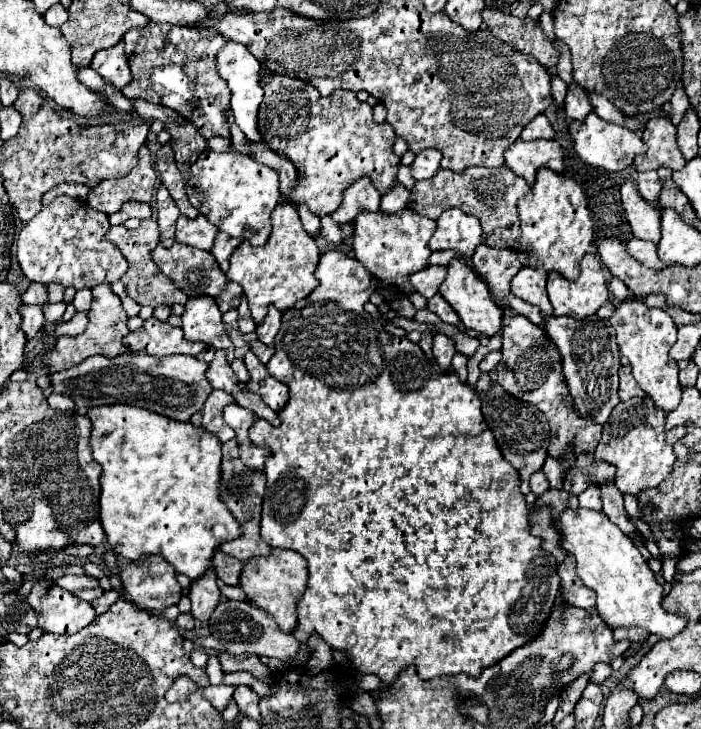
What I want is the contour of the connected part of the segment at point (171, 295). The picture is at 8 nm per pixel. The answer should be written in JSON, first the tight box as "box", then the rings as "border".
{"box":[106,219,188,307],"border":[[[146,219],[140,223],[140,227],[136,229],[126,229],[124,225],[122,227],[110,227],[110,231],[106,233],[108,239],[112,243],[118,245],[118,249],[126,255],[128,259],[128,273],[122,277],[122,283],[126,287],[126,293],[128,297],[132,297],[134,301],[138,301],[140,305],[150,305],[150,307],[156,307],[156,305],[168,305],[172,307],[174,303],[186,303],[188,297],[184,293],[178,293],[176,285],[160,273],[160,269],[156,267],[156,263],[152,261],[152,249],[158,245],[158,223],[154,219]]]}

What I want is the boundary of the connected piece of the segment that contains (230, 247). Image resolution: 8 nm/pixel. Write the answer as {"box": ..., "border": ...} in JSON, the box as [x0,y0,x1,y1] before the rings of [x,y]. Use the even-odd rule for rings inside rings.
{"box":[210,233,242,271],"border":[[[218,233],[218,235],[216,235],[210,253],[216,257],[216,261],[218,261],[218,265],[220,265],[222,271],[228,271],[228,267],[230,267],[230,255],[232,255],[232,251],[234,251],[240,243],[242,243],[242,241],[238,241],[236,237],[230,237],[230,235],[226,235],[226,233]]]}

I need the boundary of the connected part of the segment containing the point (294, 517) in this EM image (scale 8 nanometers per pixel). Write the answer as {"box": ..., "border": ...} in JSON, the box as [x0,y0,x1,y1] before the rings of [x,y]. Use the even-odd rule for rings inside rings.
{"box":[250,249,560,683],"border":[[[330,249],[326,251],[322,257],[320,257],[320,263],[318,263],[318,269],[316,269],[316,277],[320,279],[320,285],[302,301],[298,301],[298,305],[294,305],[294,309],[288,309],[284,315],[282,315],[282,329],[276,337],[276,353],[274,357],[268,361],[268,371],[272,377],[276,377],[278,381],[286,383],[288,389],[290,389],[290,401],[288,405],[278,413],[282,425],[278,427],[278,433],[280,435],[260,435],[260,423],[252,425],[250,427],[250,441],[256,443],[258,447],[268,447],[272,451],[272,457],[266,459],[266,467],[264,467],[264,473],[268,477],[268,485],[266,485],[266,497],[264,497],[264,505],[262,505],[262,527],[260,527],[260,533],[262,533],[262,539],[272,545],[272,547],[280,547],[280,549],[294,549],[298,551],[306,561],[308,561],[308,571],[310,571],[310,579],[308,579],[308,587],[306,587],[306,593],[304,597],[300,599],[298,603],[298,627],[294,631],[294,635],[298,637],[298,641],[306,643],[308,637],[312,633],[318,633],[328,645],[332,651],[344,651],[350,655],[354,667],[360,671],[360,673],[374,673],[380,677],[382,683],[392,683],[396,679],[396,675],[400,671],[404,671],[406,667],[414,665],[418,675],[422,679],[432,679],[432,677],[450,677],[450,675],[458,675],[458,673],[466,673],[470,677],[478,677],[482,673],[482,669],[492,667],[494,663],[498,663],[500,659],[504,659],[506,655],[510,655],[514,649],[526,645],[526,643],[532,643],[538,633],[544,629],[546,625],[546,619],[550,617],[550,611],[558,599],[558,593],[560,593],[560,577],[556,573],[556,559],[550,555],[550,553],[542,553],[540,549],[540,539],[530,535],[528,531],[528,505],[524,501],[524,495],[520,493],[520,475],[518,471],[502,457],[496,441],[494,441],[494,435],[492,431],[488,429],[484,417],[482,417],[482,411],[480,411],[480,399],[478,395],[474,393],[474,389],[468,385],[468,383],[460,383],[460,379],[456,377],[456,373],[438,373],[436,369],[432,369],[432,363],[428,361],[428,357],[422,353],[422,349],[408,341],[406,337],[400,339],[400,337],[394,337],[394,335],[388,335],[384,331],[384,325],[380,321],[376,321],[372,315],[368,315],[364,311],[364,303],[370,299],[370,295],[374,293],[376,289],[376,281],[374,277],[370,277],[368,269],[352,255],[348,253],[342,253],[338,249]]]}

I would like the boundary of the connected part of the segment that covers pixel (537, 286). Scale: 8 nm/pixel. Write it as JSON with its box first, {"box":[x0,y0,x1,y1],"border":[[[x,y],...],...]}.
{"box":[510,267,554,319],"border":[[[522,267],[510,283],[512,293],[530,305],[536,305],[542,313],[542,319],[550,319],[554,315],[552,313],[554,309],[548,301],[548,293],[546,293],[546,277],[548,277],[548,273],[542,269]]]}

